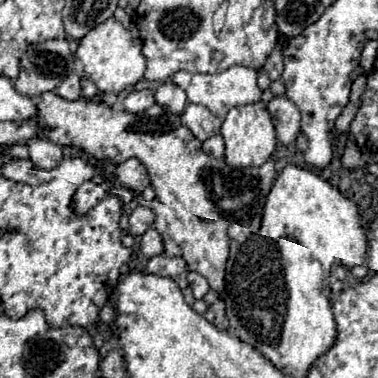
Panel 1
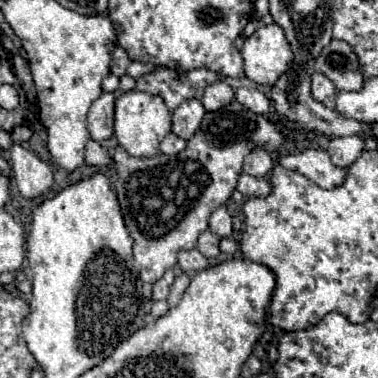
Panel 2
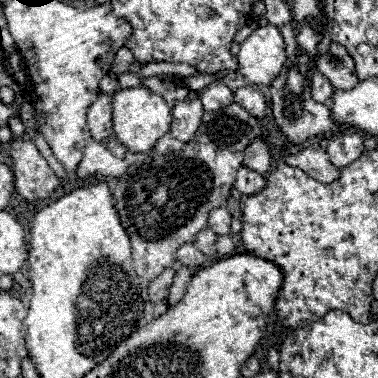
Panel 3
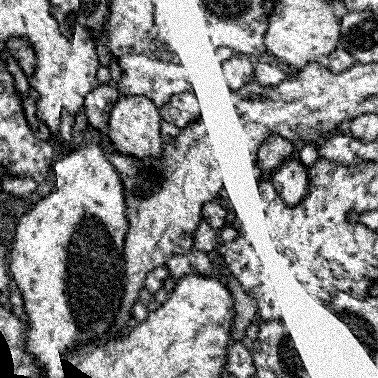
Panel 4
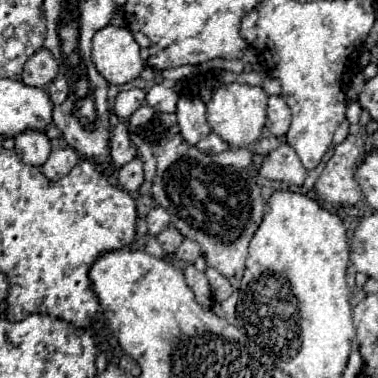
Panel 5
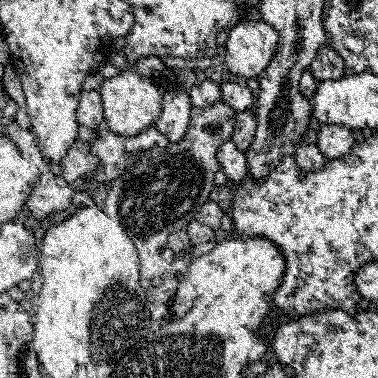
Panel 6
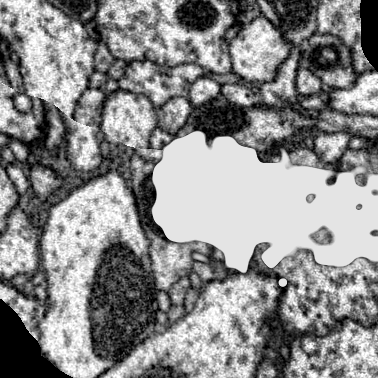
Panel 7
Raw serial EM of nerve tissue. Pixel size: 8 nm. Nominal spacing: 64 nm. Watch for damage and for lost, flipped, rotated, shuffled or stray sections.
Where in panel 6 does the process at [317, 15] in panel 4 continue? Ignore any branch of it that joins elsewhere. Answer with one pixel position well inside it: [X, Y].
[249, 46]

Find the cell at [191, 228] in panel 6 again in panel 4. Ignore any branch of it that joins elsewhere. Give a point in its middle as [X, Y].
[206, 240]

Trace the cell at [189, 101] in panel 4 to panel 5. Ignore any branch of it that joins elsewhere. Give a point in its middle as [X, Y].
[191, 121]

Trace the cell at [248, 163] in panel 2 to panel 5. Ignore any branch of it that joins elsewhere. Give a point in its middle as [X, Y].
[121, 150]

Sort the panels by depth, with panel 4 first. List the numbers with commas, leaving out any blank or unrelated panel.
4, 1, 7, 2, 3, 5, 6

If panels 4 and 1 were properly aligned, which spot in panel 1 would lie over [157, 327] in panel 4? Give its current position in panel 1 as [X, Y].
[193, 331]

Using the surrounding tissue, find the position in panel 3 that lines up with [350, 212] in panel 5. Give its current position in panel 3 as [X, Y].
[27, 212]

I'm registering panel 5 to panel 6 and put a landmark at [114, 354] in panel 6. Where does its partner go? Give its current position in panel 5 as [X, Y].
[273, 348]

